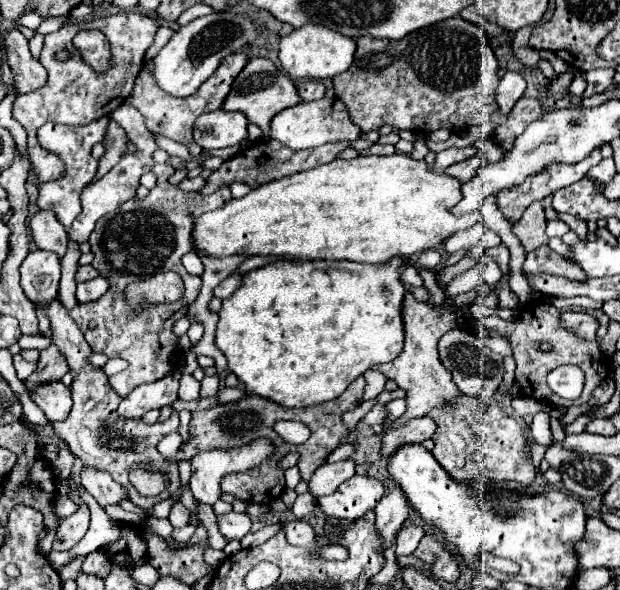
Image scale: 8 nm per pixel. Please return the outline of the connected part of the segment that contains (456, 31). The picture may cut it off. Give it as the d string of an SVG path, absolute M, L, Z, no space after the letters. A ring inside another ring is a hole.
M460 16L442 20L428 26L428 30L412 32L402 40L378 40L372 36L362 36L356 40L358 48L352 66L332 78L336 96L348 104L352 122L362 130L378 130L390 124L398 130L412 130L420 134L446 128L450 132L462 132L470 126L478 126L496 110L494 92L498 86L498 60L480 26L474 26Z

